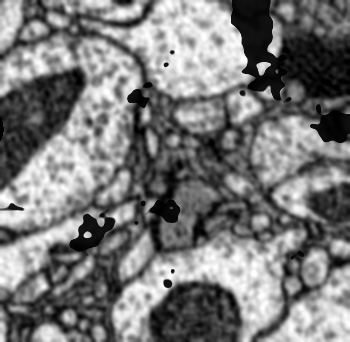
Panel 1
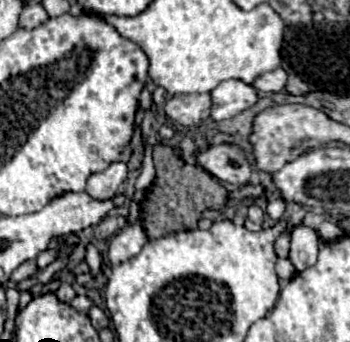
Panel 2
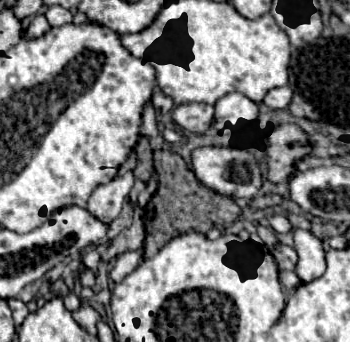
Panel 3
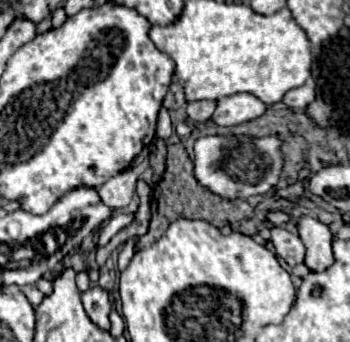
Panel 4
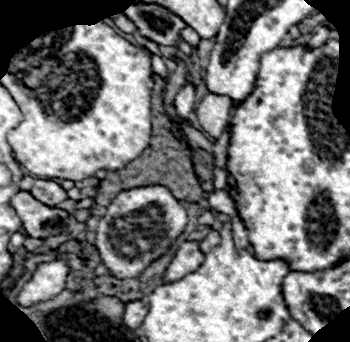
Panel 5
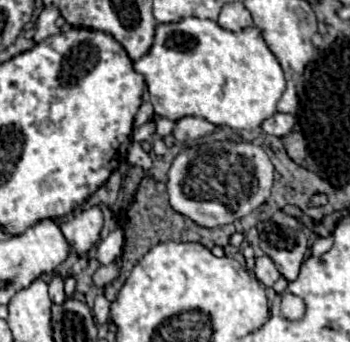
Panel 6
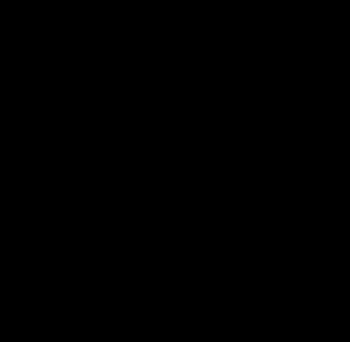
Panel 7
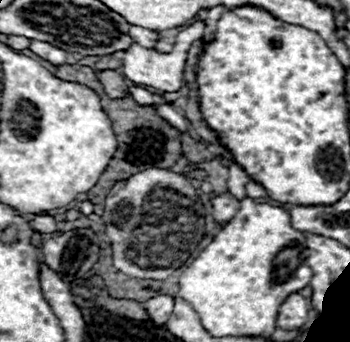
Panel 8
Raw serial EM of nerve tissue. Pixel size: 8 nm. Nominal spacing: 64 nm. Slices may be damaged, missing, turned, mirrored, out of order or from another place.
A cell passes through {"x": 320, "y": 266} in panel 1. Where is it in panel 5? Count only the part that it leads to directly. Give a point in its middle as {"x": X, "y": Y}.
{"x": 39, "y": 221}

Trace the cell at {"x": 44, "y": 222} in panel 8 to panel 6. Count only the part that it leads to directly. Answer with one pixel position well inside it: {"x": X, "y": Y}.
{"x": 266, "y": 270}

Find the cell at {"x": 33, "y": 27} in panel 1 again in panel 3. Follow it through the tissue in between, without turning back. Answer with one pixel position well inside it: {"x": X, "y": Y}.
{"x": 38, "y": 27}

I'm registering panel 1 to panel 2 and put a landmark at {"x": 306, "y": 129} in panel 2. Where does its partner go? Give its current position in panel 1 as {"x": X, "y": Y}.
{"x": 303, "y": 145}

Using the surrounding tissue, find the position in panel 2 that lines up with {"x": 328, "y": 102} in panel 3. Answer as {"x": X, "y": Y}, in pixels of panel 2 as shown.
{"x": 330, "y": 87}

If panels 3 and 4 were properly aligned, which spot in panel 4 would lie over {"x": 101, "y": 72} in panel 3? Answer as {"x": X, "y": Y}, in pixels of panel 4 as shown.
{"x": 120, "y": 58}

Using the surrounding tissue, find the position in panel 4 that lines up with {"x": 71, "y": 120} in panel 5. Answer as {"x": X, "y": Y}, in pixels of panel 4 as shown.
{"x": 225, "y": 292}

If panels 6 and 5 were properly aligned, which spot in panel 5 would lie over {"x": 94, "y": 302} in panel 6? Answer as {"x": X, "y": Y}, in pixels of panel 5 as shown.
{"x": 161, "y": 58}

